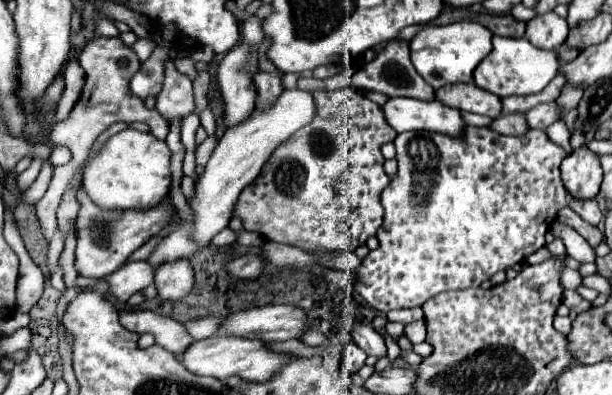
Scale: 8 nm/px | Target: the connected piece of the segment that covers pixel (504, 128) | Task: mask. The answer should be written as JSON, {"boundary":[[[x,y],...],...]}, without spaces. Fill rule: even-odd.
{"boundary":[[[501,116],[493,120],[491,130],[501,134],[511,134],[511,136],[523,136],[529,130],[529,126],[523,116]]]}

